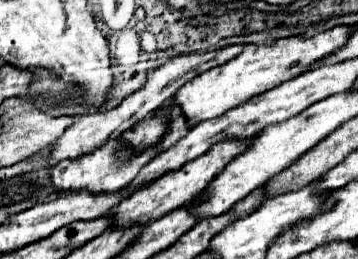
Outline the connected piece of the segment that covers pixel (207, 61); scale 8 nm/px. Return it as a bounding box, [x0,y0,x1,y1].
[49,44,243,166]

